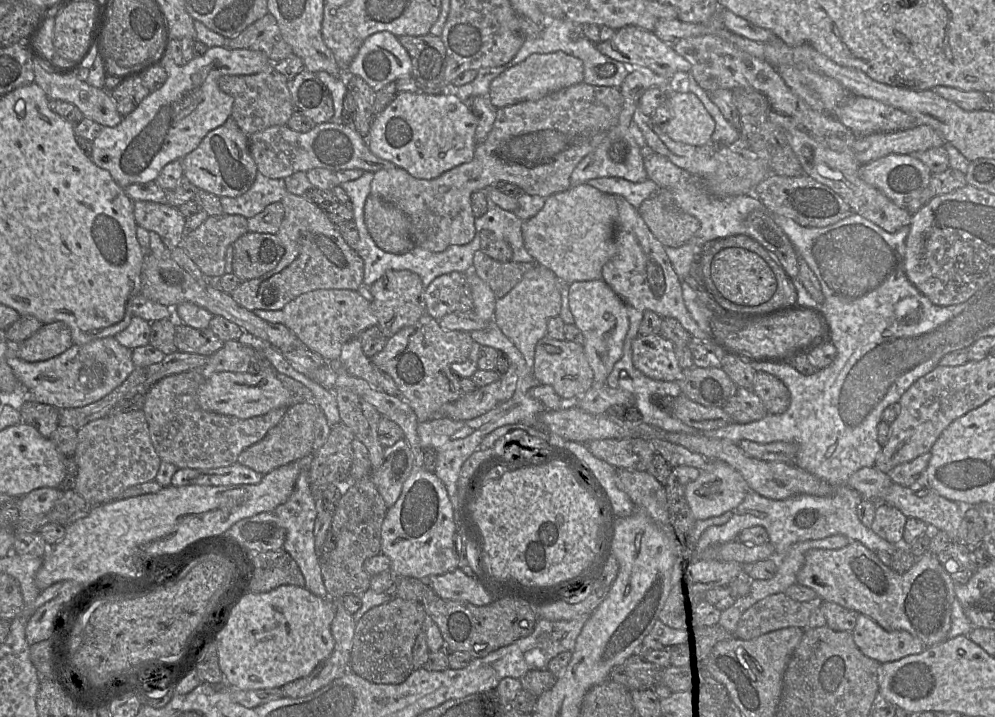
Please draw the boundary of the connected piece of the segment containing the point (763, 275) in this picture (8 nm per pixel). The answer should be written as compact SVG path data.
M740 247L719 251L711 262L711 278L721 295L741 306L759 306L775 293L777 282L768 264L756 253Z

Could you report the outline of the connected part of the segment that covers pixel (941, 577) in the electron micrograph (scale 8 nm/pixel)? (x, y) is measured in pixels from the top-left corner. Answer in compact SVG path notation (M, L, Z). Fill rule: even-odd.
M938 531L931 538L929 549L920 558L916 558L913 566L903 574L898 574L885 566L874 551L859 541L850 541L847 546L838 550L811 549L805 554L804 565L797 575L796 583L813 589L819 600L834 602L871 618L886 631L907 631L929 648L945 641L951 629L952 604L956 599L956 585L937 558L937 555L950 542L952 541L945 532Z

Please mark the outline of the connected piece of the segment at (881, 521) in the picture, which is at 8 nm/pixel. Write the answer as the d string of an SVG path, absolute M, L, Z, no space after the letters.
M878 503L870 529L879 537L894 545L903 544L907 517L896 507Z

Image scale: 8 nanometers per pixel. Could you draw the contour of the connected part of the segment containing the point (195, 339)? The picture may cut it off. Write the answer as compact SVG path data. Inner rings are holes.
M177 321L174 340L177 350L205 356L212 355L221 349L225 343L209 327L195 329L183 323L177 323Z

